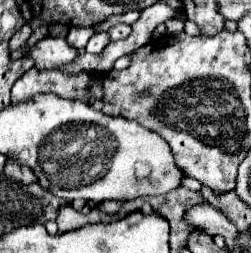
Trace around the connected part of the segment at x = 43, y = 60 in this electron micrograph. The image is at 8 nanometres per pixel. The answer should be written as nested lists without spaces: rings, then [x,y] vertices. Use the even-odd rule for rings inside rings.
[[[44,37],[40,39],[32,49],[30,57],[34,59],[34,67],[38,71],[50,71],[50,69],[60,69],[68,65],[76,57],[76,49],[66,43],[62,37]]]

